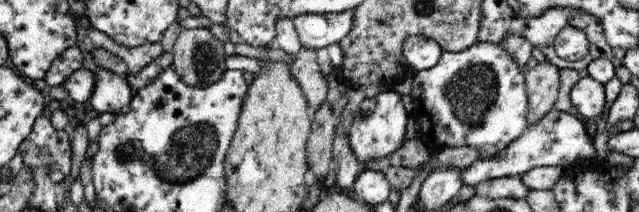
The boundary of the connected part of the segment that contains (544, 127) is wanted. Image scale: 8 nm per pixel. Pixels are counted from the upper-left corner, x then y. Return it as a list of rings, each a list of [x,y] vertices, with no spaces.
[[[553,109],[545,113],[535,124],[527,128],[511,142],[504,145],[498,153],[487,158],[474,161],[470,167],[462,171],[464,184],[476,185],[487,179],[498,177],[520,177],[530,169],[540,166],[566,166],[574,163],[579,157],[590,160],[596,159],[595,150],[588,142],[586,130],[578,120],[566,113]]]

